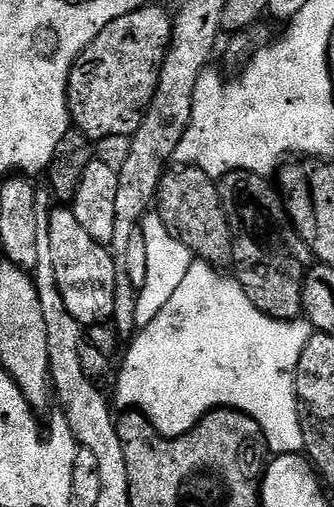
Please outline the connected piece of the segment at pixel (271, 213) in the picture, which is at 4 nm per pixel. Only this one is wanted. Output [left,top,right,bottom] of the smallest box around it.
[218,170,312,322]

